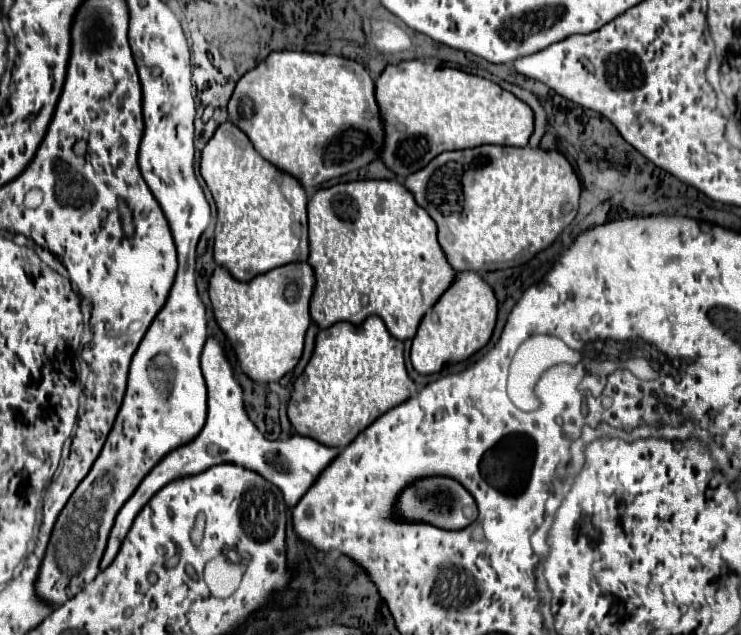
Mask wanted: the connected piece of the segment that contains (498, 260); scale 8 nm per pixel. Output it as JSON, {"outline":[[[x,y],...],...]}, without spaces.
{"outline":[[[478,146],[442,152],[424,170],[410,174],[404,180],[404,186],[438,224],[438,242],[448,264],[454,270],[472,272],[504,270],[532,260],[574,220],[580,198],[580,180],[566,156],[558,150],[542,150],[532,146]]]}

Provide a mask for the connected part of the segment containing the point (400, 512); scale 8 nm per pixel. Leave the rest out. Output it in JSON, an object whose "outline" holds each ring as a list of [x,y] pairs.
{"outline":[[[428,476],[414,480],[400,492],[394,504],[394,516],[404,522],[424,522],[444,530],[462,530],[476,520],[478,506],[472,494],[458,480],[448,476]]]}

